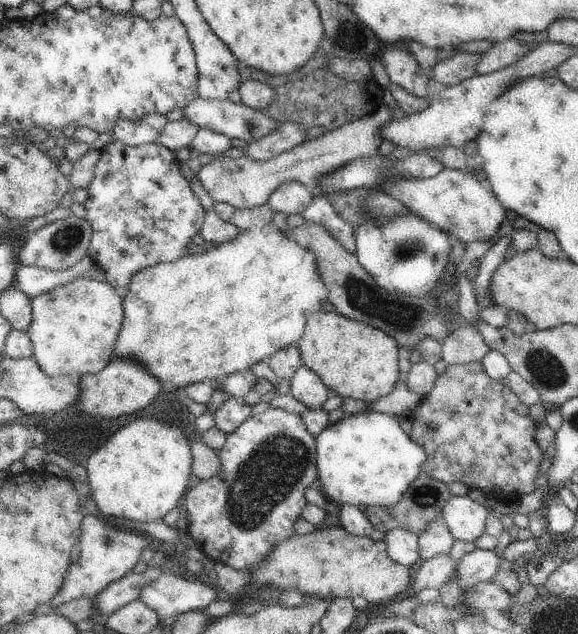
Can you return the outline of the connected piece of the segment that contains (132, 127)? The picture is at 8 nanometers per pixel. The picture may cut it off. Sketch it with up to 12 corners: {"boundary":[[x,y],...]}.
{"boundary":[[166,115],[138,122],[119,120],[113,140],[131,147],[152,143],[168,122]]}

